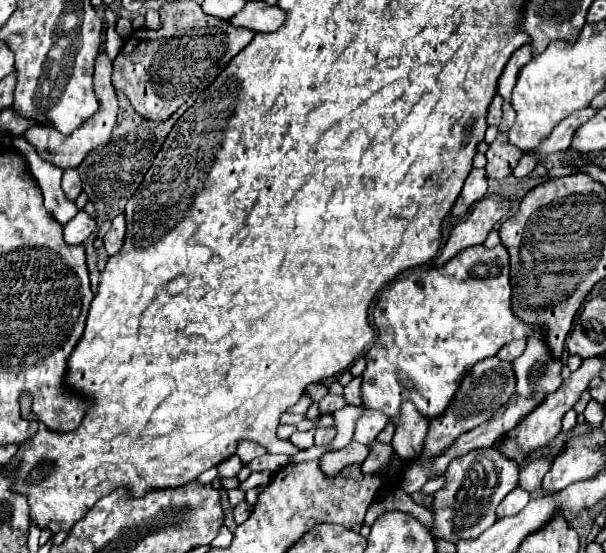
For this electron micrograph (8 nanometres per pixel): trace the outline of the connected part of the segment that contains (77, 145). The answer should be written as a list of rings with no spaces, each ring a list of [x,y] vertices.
[[[99,54],[97,66],[95,66],[95,90],[97,90],[97,98],[101,98],[101,110],[97,114],[93,114],[93,118],[89,118],[89,122],[85,122],[85,126],[81,126],[81,130],[75,130],[69,138],[65,138],[63,134],[57,134],[57,130],[41,130],[41,126],[31,126],[23,134],[23,138],[37,150],[39,158],[51,162],[53,166],[57,166],[61,170],[77,168],[93,148],[97,148],[109,140],[109,134],[111,134],[111,130],[115,126],[115,118],[117,118],[117,98],[115,98],[115,88],[111,84],[111,72],[113,72],[113,62],[107,58],[107,54]]]

